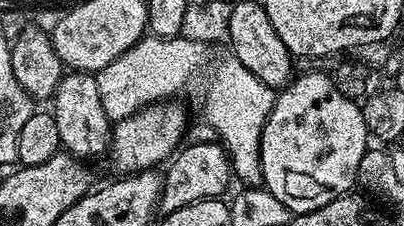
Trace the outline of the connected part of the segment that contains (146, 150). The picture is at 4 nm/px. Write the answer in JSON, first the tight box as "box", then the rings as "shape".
{"box":[108,100,187,176],"shape":[[[178,100],[153,103],[113,123],[108,158],[114,161],[117,173],[122,176],[161,167],[183,145],[187,129],[186,110]]]}

